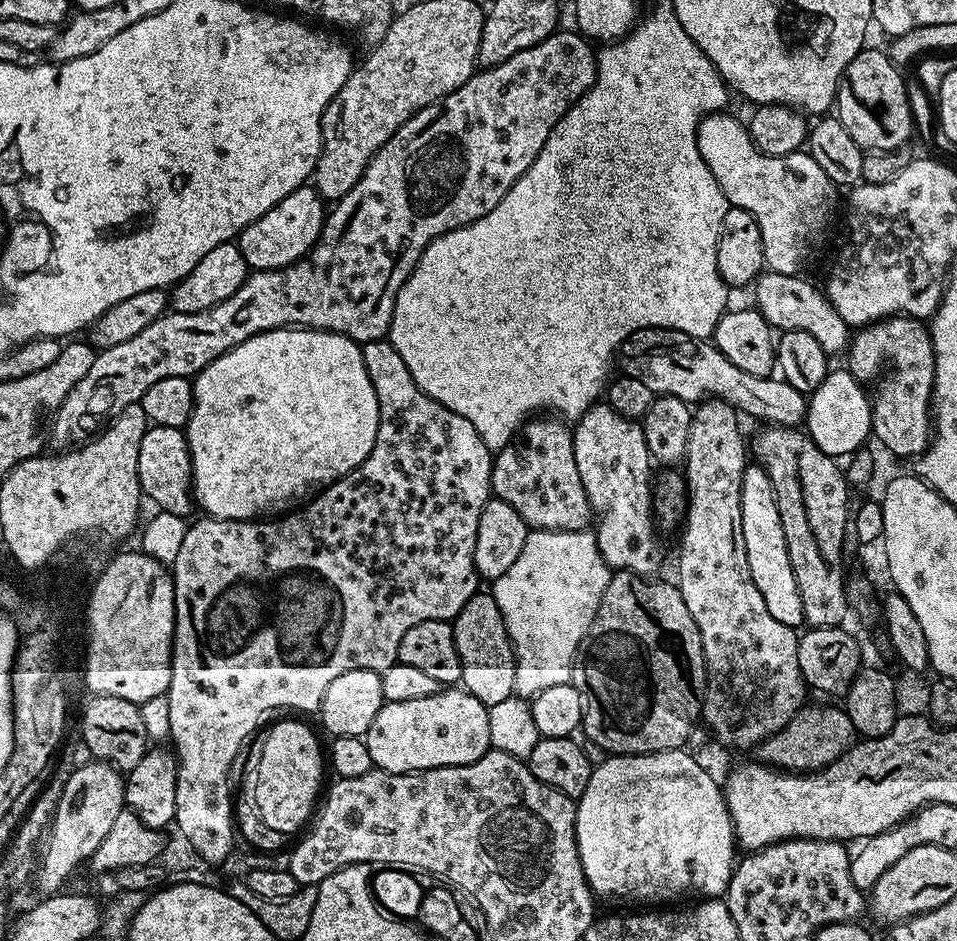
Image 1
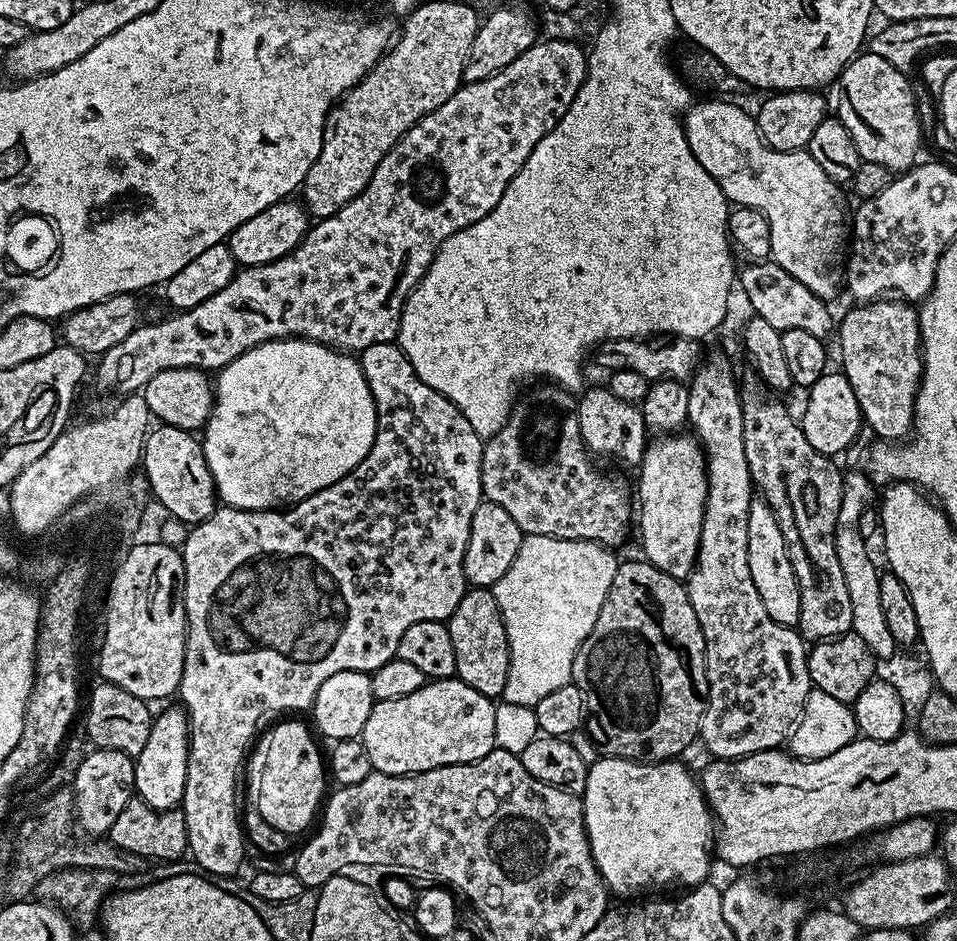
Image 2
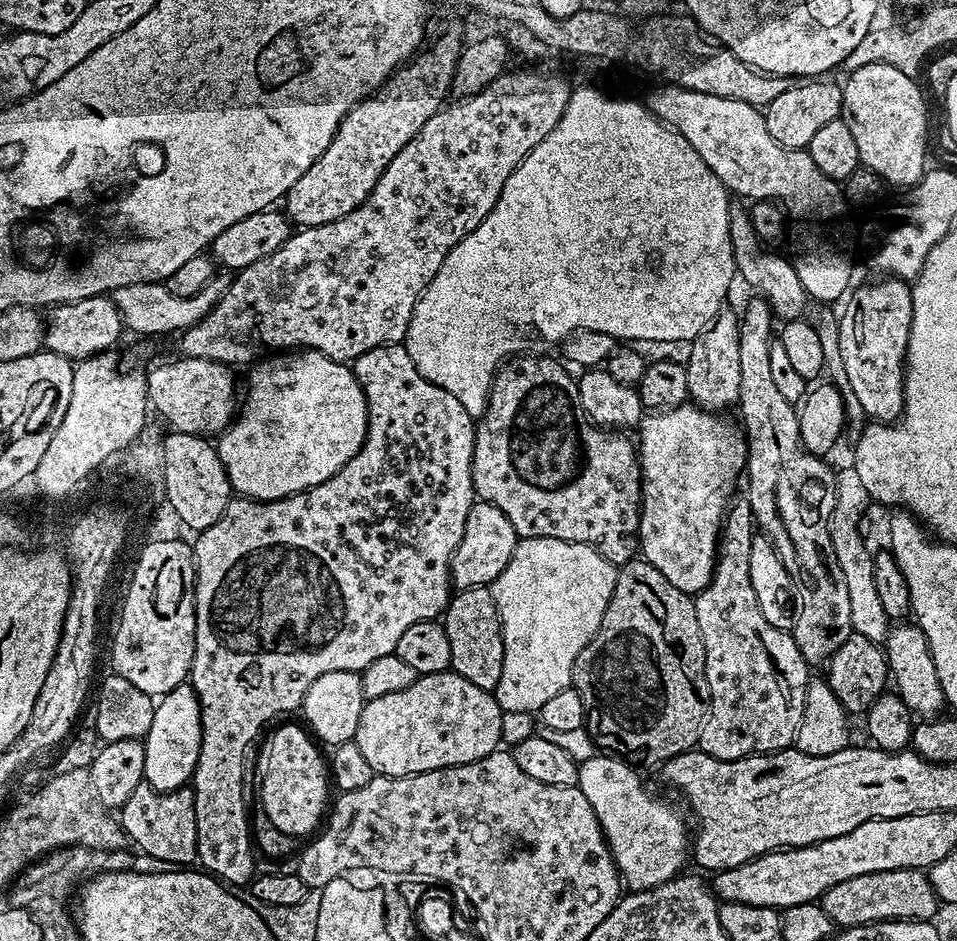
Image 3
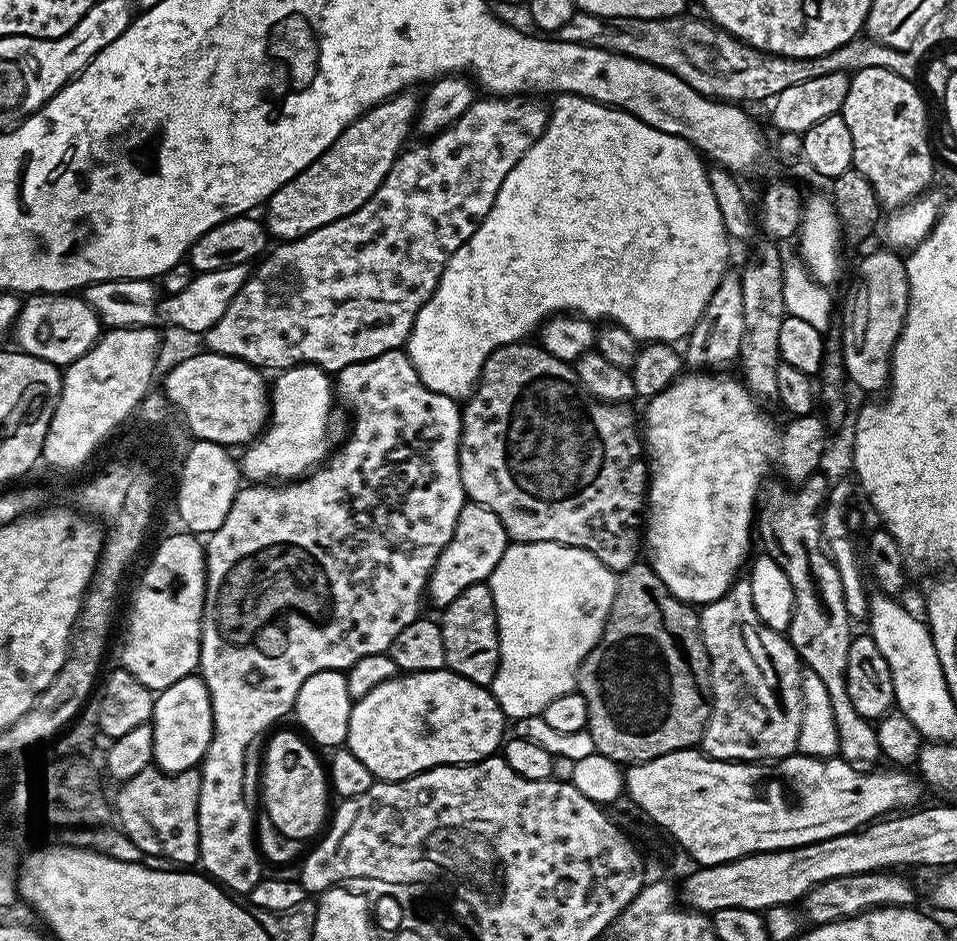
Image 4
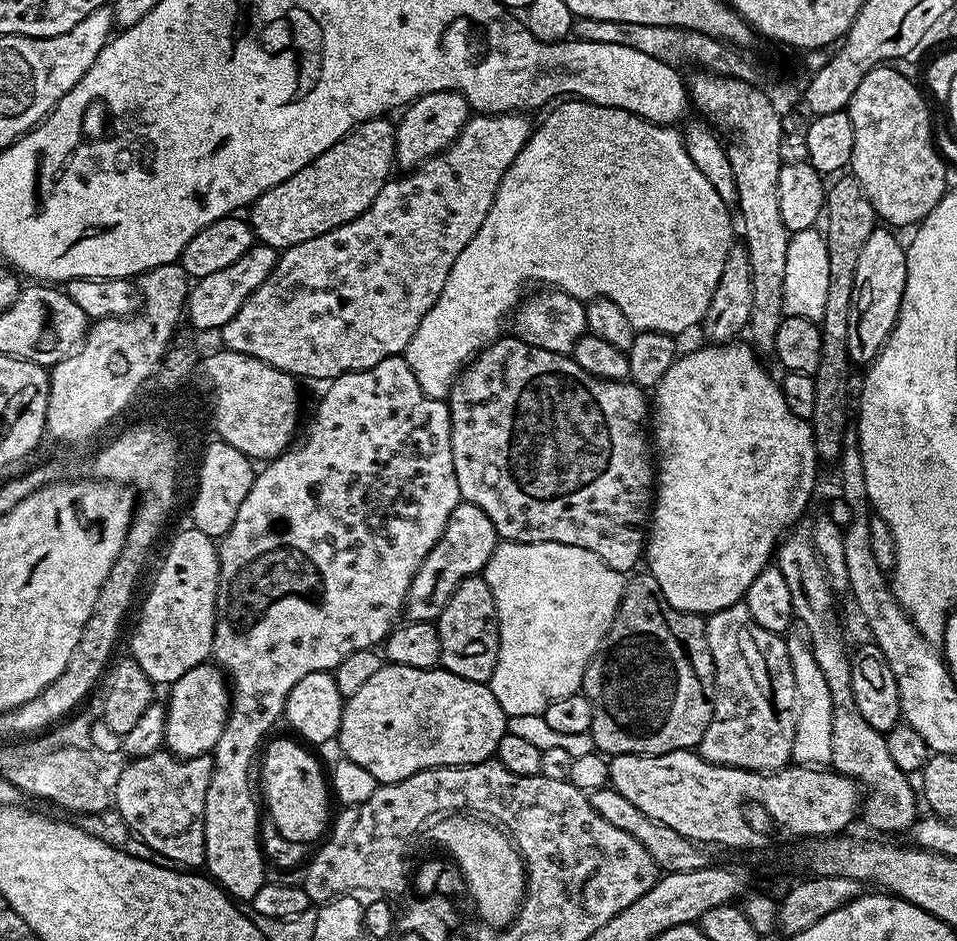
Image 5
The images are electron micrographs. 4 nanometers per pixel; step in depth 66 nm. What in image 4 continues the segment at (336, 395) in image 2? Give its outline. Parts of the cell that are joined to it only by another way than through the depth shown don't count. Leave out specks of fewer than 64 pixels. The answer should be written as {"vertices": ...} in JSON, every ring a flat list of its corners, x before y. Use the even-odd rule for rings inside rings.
{"vertices":[[317,364,285,368,270,384,270,415,263,432,243,449,242,472,252,482,287,482,308,475,330,455,328,431,332,428,334,380]]}

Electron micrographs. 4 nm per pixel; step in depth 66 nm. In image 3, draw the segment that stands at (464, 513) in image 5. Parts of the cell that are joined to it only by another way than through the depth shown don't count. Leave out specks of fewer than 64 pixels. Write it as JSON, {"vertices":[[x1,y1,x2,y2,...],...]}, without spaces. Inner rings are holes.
{"vertices":[[477,499,464,523,462,542,458,542,458,546,454,550,453,585,457,589,483,588,493,585,502,574,502,570,506,570,506,566,514,554,517,541,514,526,510,526,510,518,506,518,506,514,502,514,502,510,498,510,498,506]]}

